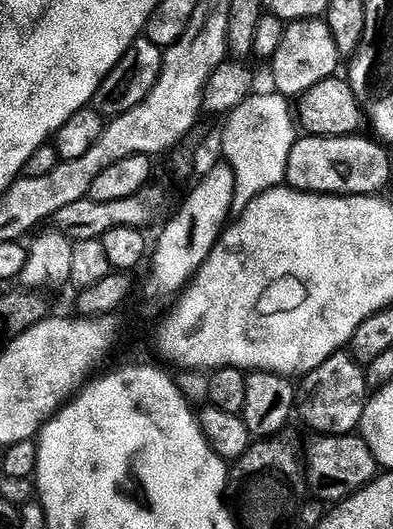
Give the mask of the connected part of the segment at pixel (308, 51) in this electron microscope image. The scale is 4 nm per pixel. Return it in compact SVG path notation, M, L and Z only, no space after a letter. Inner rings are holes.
M313 18L290 22L284 28L282 43L271 60L274 90L288 99L298 98L318 81L332 78L338 72L339 62L341 56L326 20Z

